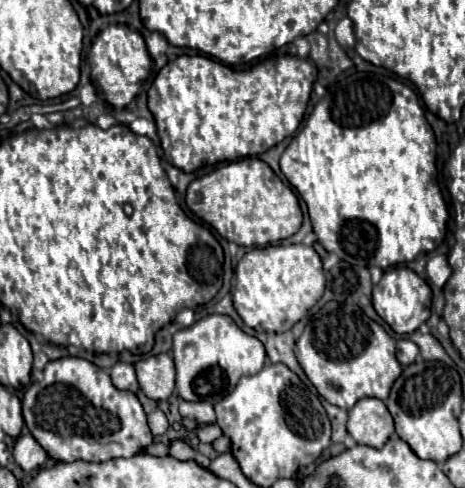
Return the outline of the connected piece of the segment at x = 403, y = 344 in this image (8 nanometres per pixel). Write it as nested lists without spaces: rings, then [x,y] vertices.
[[[409,339],[397,341],[397,361],[403,367],[407,367],[409,363],[413,363],[417,359],[417,355],[419,355],[419,347],[413,341],[409,341]]]

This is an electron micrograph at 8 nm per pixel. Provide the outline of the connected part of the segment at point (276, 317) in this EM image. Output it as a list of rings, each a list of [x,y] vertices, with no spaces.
[[[269,245],[243,255],[235,269],[233,305],[243,323],[255,331],[289,331],[321,299],[325,273],[313,247]]]

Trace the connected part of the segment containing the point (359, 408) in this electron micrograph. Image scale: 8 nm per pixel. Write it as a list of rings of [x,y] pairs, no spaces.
[[[365,397],[349,409],[347,431],[359,445],[383,447],[393,435],[395,427],[385,403],[381,399]]]

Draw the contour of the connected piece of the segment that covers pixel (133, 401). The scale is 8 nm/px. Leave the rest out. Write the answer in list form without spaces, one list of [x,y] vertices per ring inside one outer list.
[[[63,357],[49,361],[43,373],[43,381],[27,389],[21,405],[29,433],[53,461],[103,463],[139,455],[153,443],[147,413],[139,399],[115,389],[109,375],[97,365],[79,357]]]

